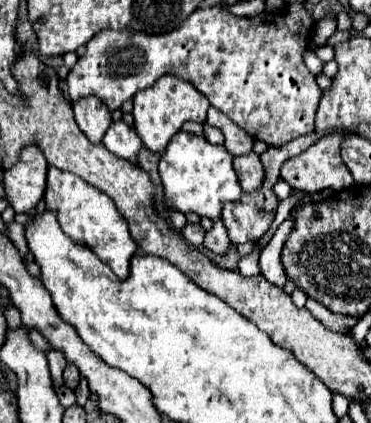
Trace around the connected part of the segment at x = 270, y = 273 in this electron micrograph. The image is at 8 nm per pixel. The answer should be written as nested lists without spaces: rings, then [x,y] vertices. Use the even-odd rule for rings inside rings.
[[[287,217],[287,219],[279,225],[279,229],[277,229],[275,235],[271,237],[269,245],[263,249],[261,259],[259,259],[259,267],[261,267],[263,277],[265,277],[269,283],[273,283],[275,287],[281,287],[281,289],[285,287],[287,277],[285,277],[285,273],[283,273],[279,255],[281,255],[281,247],[283,247],[283,243],[285,243],[285,237],[289,235],[289,227],[291,227],[291,217]]]

